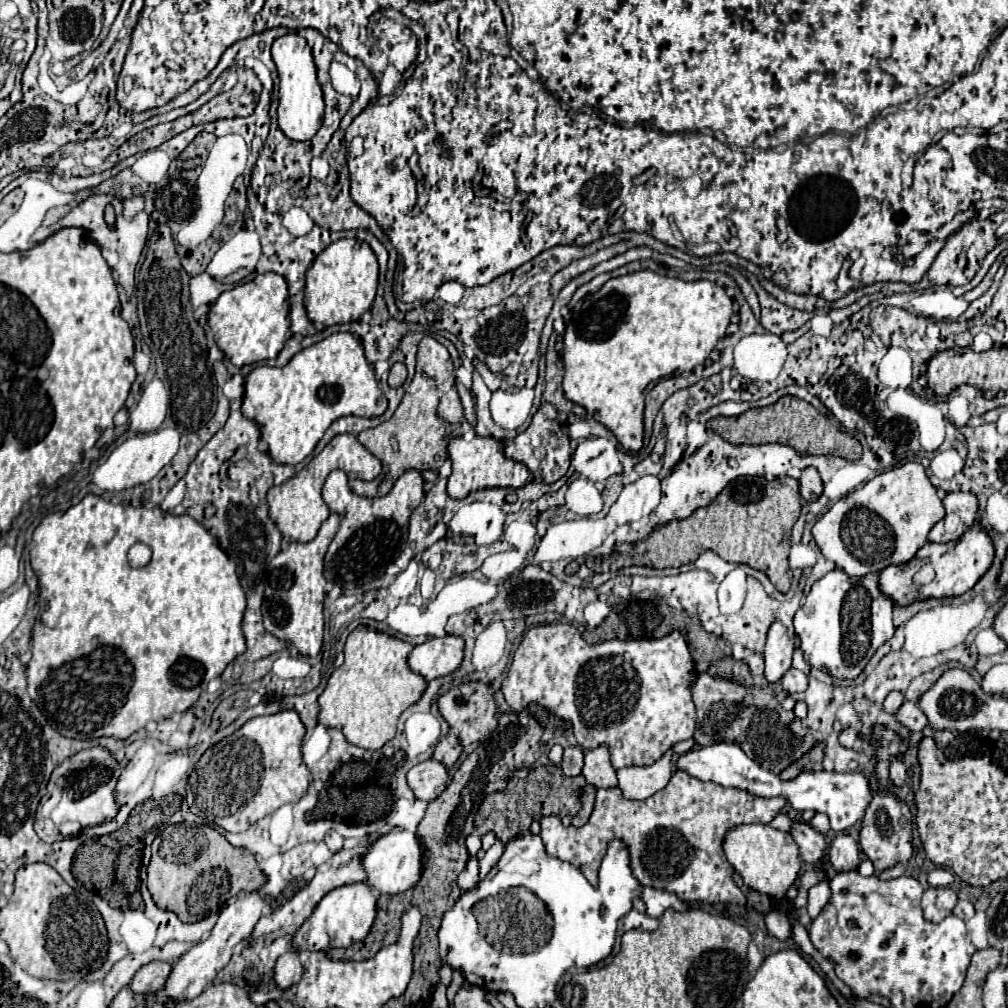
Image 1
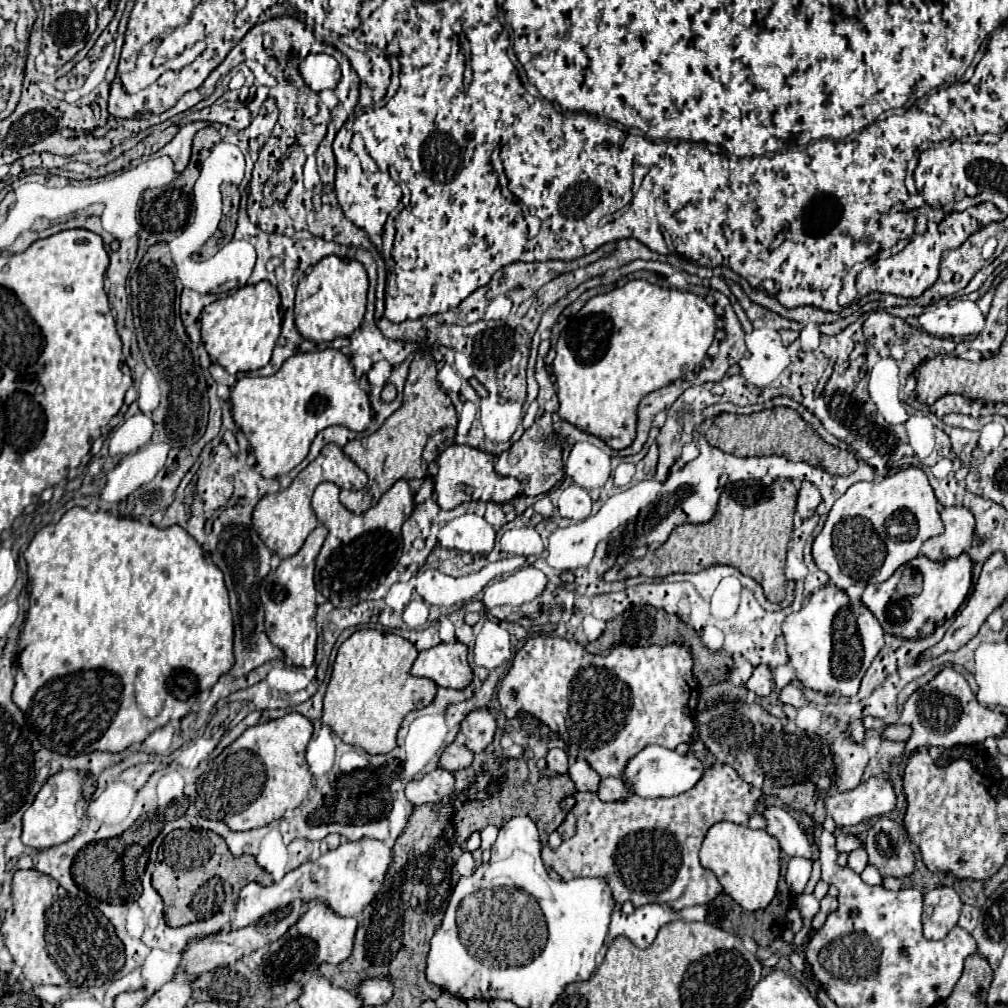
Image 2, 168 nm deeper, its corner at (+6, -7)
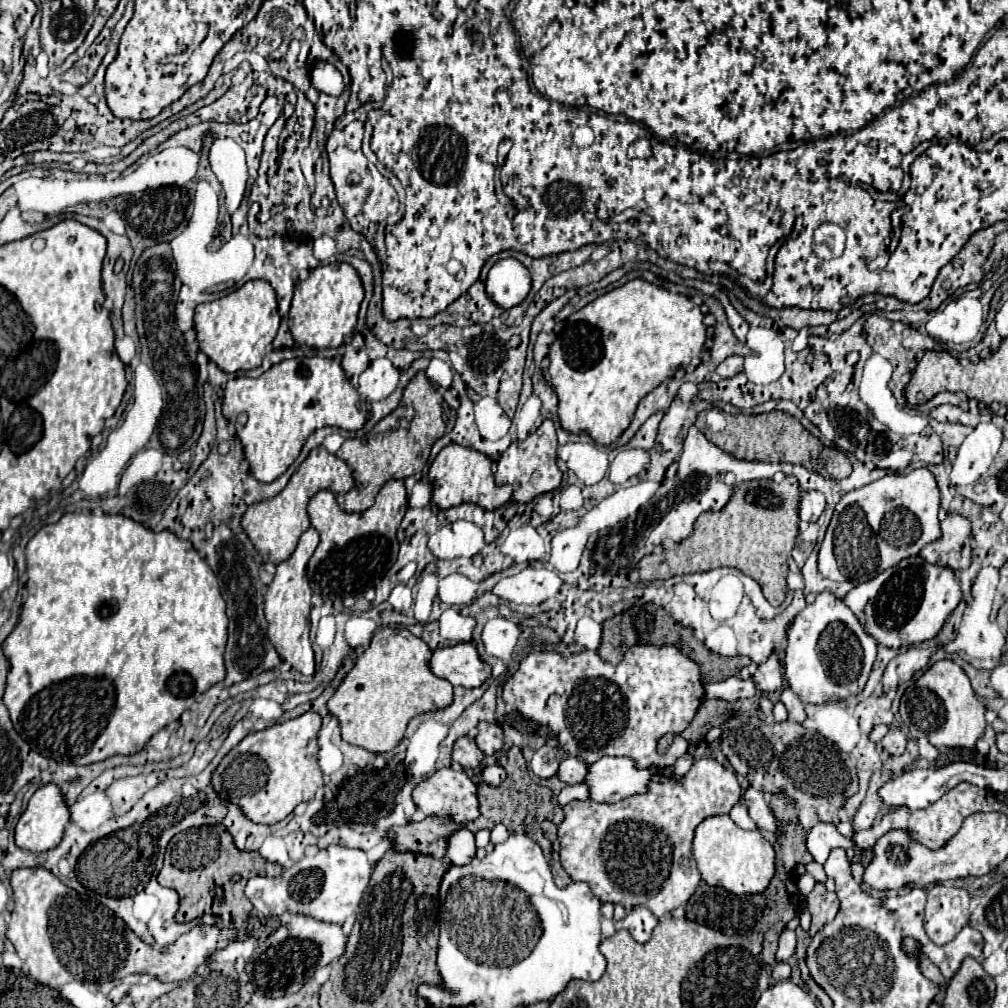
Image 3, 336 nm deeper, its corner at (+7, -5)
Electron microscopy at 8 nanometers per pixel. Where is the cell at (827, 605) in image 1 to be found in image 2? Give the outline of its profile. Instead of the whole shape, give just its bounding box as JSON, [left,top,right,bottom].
[783,584,883,696]

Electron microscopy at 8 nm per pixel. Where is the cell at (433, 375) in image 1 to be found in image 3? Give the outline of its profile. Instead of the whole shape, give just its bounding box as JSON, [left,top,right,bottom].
[336,370,456,512]

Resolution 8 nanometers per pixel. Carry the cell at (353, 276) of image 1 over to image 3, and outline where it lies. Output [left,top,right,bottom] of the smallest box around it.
[290,264,364,348]

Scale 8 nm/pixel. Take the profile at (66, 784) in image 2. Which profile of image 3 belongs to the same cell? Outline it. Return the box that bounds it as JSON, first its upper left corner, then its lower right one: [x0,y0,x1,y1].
[16,784,70,852]

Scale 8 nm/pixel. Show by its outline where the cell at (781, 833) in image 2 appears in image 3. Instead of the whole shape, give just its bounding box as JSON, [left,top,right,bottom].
[744,788,780,834]

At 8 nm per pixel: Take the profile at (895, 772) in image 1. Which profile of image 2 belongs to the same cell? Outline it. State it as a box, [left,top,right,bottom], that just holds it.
[895,668,1007,762]

